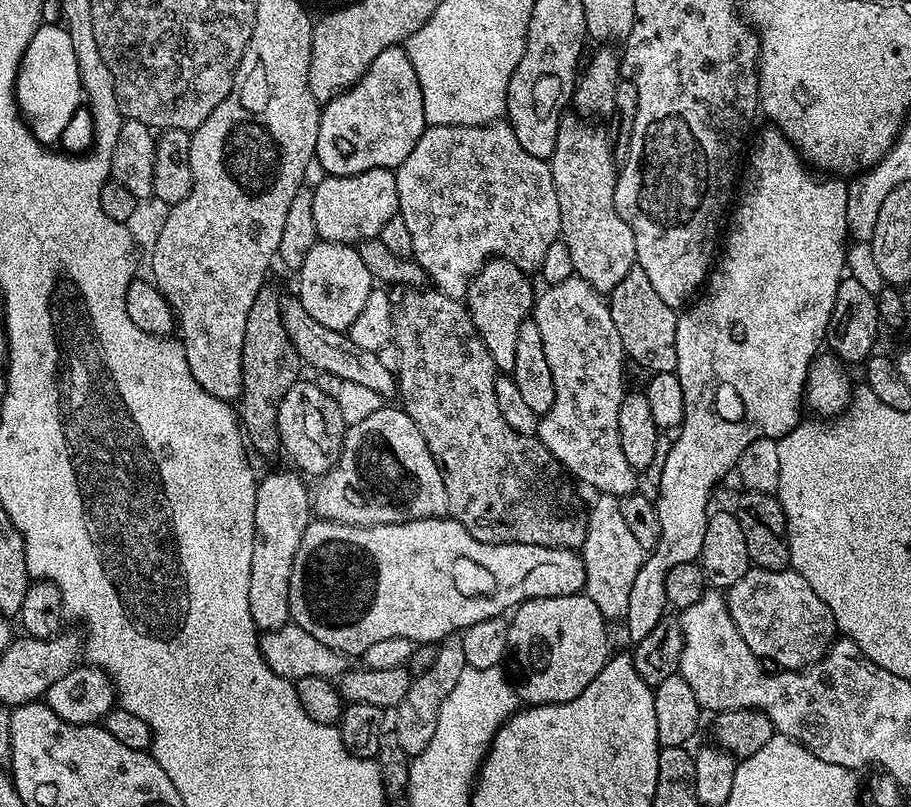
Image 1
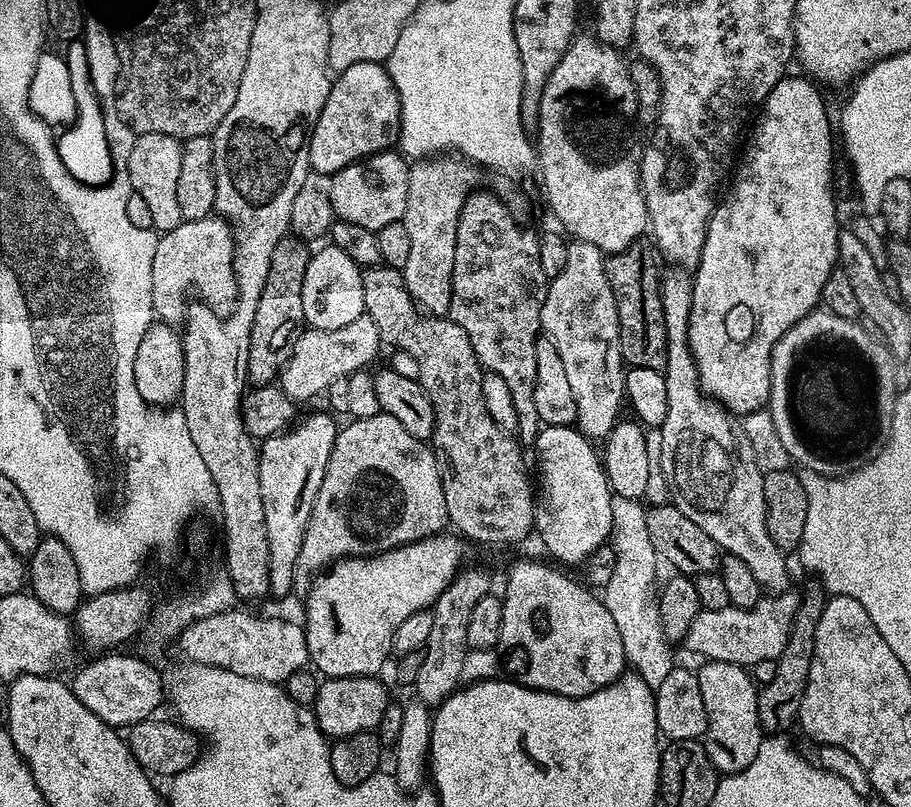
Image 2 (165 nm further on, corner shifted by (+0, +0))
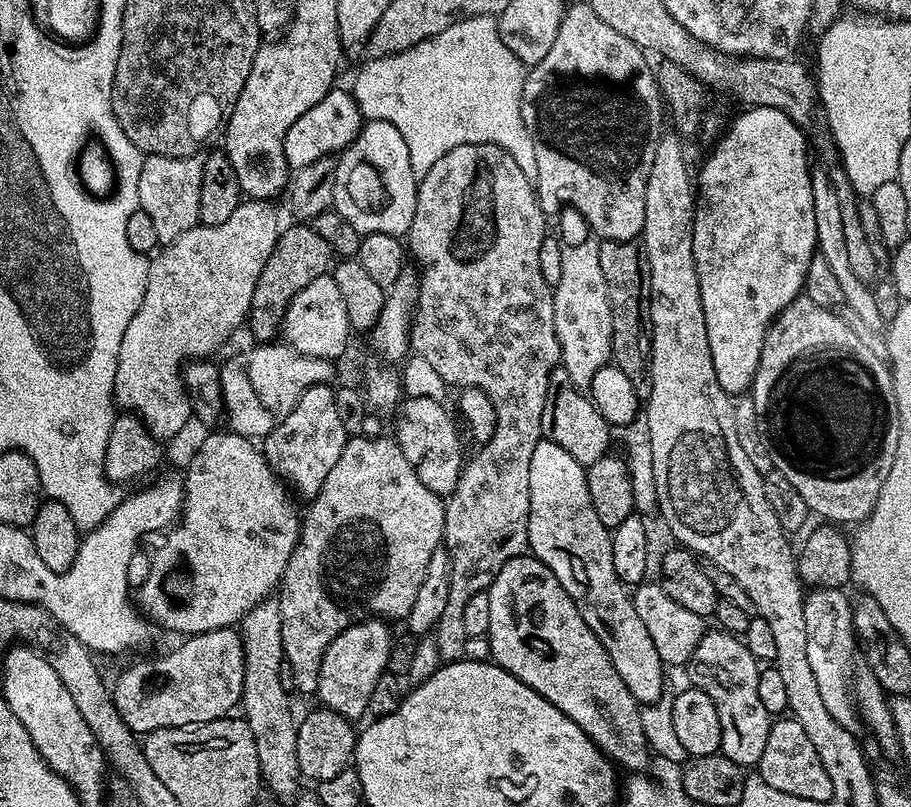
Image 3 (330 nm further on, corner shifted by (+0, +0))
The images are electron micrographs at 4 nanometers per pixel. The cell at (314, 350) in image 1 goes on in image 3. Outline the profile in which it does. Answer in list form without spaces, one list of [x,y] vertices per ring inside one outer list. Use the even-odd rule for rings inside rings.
[[[414,397],[405,399],[394,412],[396,445],[402,450],[402,454],[406,454],[406,462],[414,466],[414,474],[418,474],[422,486],[426,486],[426,490],[441,498],[452,495],[460,477],[460,470],[466,463],[466,455],[464,456],[463,450],[460,449],[460,434],[456,430],[457,421],[453,413],[451,411],[448,413],[444,406],[441,401],[434,398]]]

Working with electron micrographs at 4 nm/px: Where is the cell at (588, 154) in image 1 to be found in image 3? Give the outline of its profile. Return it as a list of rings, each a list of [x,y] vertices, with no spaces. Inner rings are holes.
[[[586,2],[565,11],[554,46],[542,62],[531,65],[520,95],[520,117],[534,138],[538,162],[534,187],[545,217],[559,217],[563,208],[578,210],[600,240],[636,240],[643,233],[646,178],[650,178],[654,150],[662,135],[662,101],[653,65],[647,59],[644,49],[606,26]]]

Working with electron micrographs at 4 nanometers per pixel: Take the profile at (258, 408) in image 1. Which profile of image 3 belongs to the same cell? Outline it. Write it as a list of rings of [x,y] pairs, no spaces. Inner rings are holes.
[[[292,222],[285,227],[276,240],[274,250],[270,250],[270,258],[266,258],[266,266],[262,266],[262,274],[258,274],[258,286],[254,286],[254,298],[250,302],[246,328],[252,331],[253,341],[272,342],[281,335],[284,315],[288,304],[314,278],[329,275],[334,264],[334,253],[316,231],[311,223]]]

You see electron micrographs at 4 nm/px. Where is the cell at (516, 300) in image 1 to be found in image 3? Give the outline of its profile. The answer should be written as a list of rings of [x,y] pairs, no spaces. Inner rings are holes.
[[[467,144],[466,146],[454,146],[448,154],[442,154],[438,162],[430,167],[424,177],[418,180],[416,186],[416,209],[414,210],[414,222],[410,222],[410,230],[406,237],[406,248],[416,259],[415,267],[418,269],[418,287],[420,293],[416,299],[416,310],[412,313],[412,338],[410,348],[413,353],[421,355],[434,366],[435,373],[440,374],[448,386],[461,388],[477,388],[494,402],[494,435],[490,442],[479,445],[476,457],[469,459],[460,470],[460,477],[456,483],[456,489],[452,495],[447,497],[444,506],[444,539],[442,547],[448,552],[450,562],[450,594],[446,597],[446,607],[442,618],[436,623],[434,639],[438,646],[438,654],[441,661],[451,662],[464,659],[468,635],[464,629],[463,615],[466,602],[474,598],[474,594],[487,592],[494,582],[498,570],[506,566],[508,560],[515,556],[523,556],[529,551],[528,546],[528,519],[530,518],[530,457],[534,455],[534,446],[542,438],[542,410],[546,406],[546,386],[552,373],[552,369],[560,364],[560,343],[554,330],[554,298],[552,297],[553,285],[542,278],[542,270],[538,270],[538,254],[542,250],[542,242],[546,235],[544,229],[546,217],[540,208],[536,197],[536,189],[533,181],[522,174],[522,166],[510,155],[508,151],[497,144]]]

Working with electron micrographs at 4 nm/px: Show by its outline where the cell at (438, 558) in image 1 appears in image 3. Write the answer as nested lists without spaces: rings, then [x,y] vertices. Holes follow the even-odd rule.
[[[380,618],[362,620],[342,630],[342,634],[338,634],[338,638],[334,638],[330,646],[326,646],[326,654],[322,654],[322,670],[318,670],[318,686],[315,691],[315,695],[320,696],[319,703],[323,707],[334,710],[353,722],[359,721],[359,716],[363,717],[367,713],[370,694],[374,691],[378,678],[382,678],[382,674],[389,667],[388,659],[392,656],[392,632],[387,626],[389,627]]]

